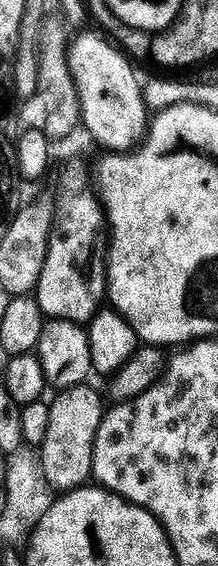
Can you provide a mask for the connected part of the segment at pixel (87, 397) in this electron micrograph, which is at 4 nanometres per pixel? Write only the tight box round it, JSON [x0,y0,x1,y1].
[40,384,107,491]

